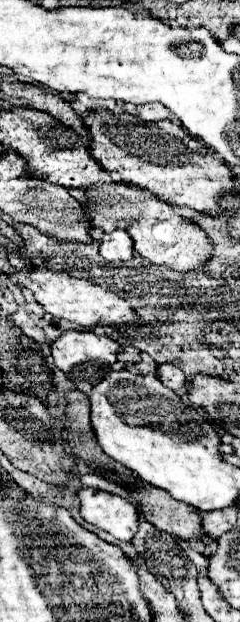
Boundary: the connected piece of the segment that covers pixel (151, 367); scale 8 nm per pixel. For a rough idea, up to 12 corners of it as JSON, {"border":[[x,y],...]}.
{"border":[[141,354],[141,362],[125,366],[135,374],[157,374],[159,364]]}

